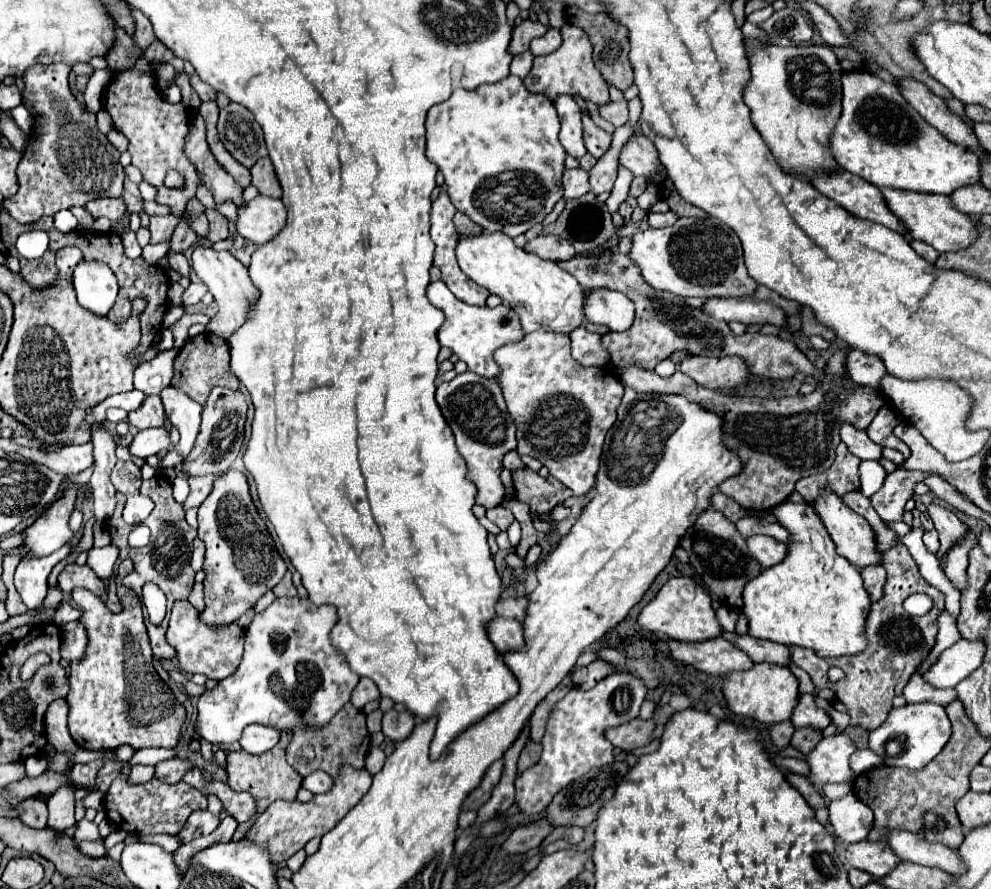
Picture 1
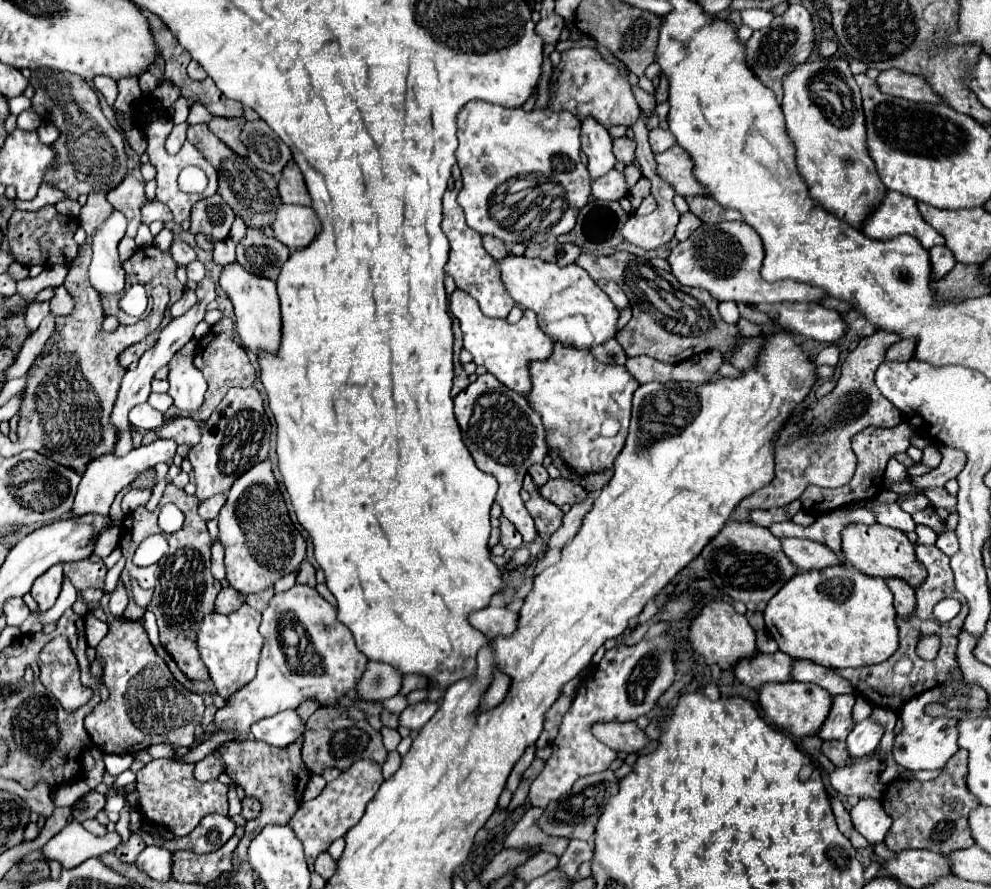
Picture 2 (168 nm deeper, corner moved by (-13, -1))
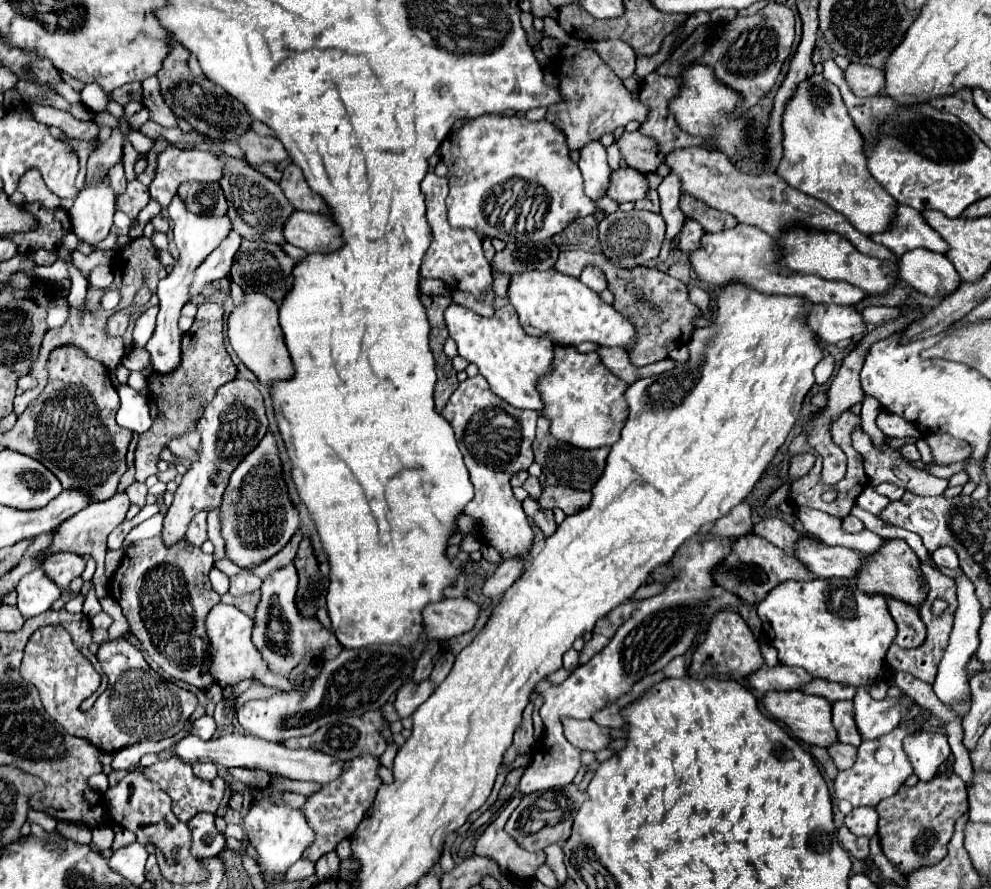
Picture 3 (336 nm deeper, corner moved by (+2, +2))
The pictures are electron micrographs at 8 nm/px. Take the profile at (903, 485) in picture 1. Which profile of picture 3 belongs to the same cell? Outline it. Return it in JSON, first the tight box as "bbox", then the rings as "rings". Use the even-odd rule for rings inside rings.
{"bbox":[926,433,970,465],"rings":[[[946,433],[940,435],[928,435],[926,439],[932,439],[932,457],[934,465],[950,465],[950,463],[960,463],[968,457],[970,449],[964,445],[964,441],[956,437],[948,437]]]}

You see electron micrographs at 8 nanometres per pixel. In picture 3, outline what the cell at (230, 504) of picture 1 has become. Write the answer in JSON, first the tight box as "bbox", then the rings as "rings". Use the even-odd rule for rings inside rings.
{"bbox":[220,433,298,569],"rings":[[[266,433],[260,445],[234,469],[222,497],[220,523],[222,539],[226,541],[226,557],[242,569],[274,557],[296,533],[298,513],[292,507],[282,483],[278,447],[272,433]]]}

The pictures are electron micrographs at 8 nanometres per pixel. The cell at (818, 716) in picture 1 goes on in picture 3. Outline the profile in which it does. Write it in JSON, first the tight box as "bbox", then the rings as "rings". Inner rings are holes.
{"bbox":[832,701,860,745],"rings":[[[834,701],[832,703],[832,725],[838,733],[840,743],[860,745],[860,735],[856,733],[856,725],[852,721],[852,701]]]}

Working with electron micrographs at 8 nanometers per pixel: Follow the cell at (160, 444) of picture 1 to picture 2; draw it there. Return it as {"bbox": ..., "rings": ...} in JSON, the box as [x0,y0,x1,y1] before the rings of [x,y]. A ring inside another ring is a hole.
{"bbox":[71,440,177,518],"rings":[[[155,440],[147,446],[139,446],[139,448],[133,448],[129,454],[125,456],[113,456],[113,454],[107,454],[107,456],[101,456],[101,458],[95,458],[83,478],[81,478],[81,484],[79,484],[79,490],[75,494],[75,504],[71,508],[71,518],[79,518],[79,516],[85,516],[85,514],[109,514],[109,508],[115,500],[115,496],[127,488],[143,470],[147,468],[153,468],[155,464],[159,462],[171,462],[173,456],[175,456],[175,450],[177,450],[177,444],[173,440]]]}

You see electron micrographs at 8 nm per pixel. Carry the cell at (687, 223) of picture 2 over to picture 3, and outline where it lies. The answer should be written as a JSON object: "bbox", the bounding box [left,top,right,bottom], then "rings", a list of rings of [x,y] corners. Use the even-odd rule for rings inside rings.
{"bbox":[672,219,704,253],"rings":[[[686,219],[680,233],[672,239],[672,243],[678,245],[682,253],[690,253],[692,249],[698,247],[698,241],[700,241],[702,233],[704,233],[704,229],[700,227],[700,223],[696,223],[692,219]]]}

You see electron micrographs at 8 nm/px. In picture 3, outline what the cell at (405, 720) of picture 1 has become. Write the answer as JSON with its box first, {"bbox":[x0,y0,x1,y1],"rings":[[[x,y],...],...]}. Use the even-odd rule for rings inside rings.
{"bbox":[394,681,434,719],"rings":[[[422,681],[422,683],[408,683],[404,687],[400,687],[398,691],[398,697],[394,701],[394,707],[396,707],[396,713],[400,719],[406,719],[414,713],[414,709],[418,705],[422,705],[428,695],[434,691],[434,683],[430,681]]]}

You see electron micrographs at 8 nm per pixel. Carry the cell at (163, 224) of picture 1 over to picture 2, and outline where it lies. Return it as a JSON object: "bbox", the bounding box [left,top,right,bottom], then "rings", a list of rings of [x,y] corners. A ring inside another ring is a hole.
{"bbox":[141,198,173,225],"rings":[[[147,198],[147,202],[141,208],[141,219],[142,223],[146,225],[155,222],[155,220],[169,224],[173,220],[173,216],[171,216],[171,210],[163,202],[159,202],[157,198]]]}

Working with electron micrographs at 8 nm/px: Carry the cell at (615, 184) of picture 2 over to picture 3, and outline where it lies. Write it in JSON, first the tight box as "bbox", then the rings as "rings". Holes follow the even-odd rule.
{"bbox":[606,167,648,203],"rings":[[[626,167],[626,169],[612,171],[606,195],[618,203],[624,203],[624,201],[644,199],[646,191],[648,191],[648,185],[644,175]]]}

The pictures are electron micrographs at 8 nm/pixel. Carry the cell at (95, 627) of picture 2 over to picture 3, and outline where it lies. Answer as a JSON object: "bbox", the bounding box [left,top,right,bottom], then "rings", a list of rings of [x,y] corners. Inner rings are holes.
{"bbox":[44,493,130,599],"rings":[[[124,493],[114,495],[112,499],[106,501],[94,501],[92,505],[88,505],[86,509],[82,509],[80,513],[72,515],[70,519],[66,519],[60,527],[54,529],[52,533],[52,543],[46,549],[44,555],[54,555],[60,552],[72,552],[78,555],[89,555],[96,559],[96,570],[94,572],[92,583],[94,591],[99,599],[109,594],[109,587],[106,586],[108,579],[105,576],[105,556],[106,556],[106,537],[124,521],[126,511],[130,507],[130,501]]]}

